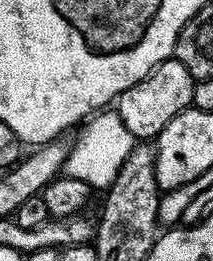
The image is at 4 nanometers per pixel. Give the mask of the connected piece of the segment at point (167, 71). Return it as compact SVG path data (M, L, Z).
M176 58L164 60L156 66L135 86L123 90L123 94L115 101L115 111L123 120L123 126L133 136L134 141L149 142L158 136L179 114L183 114L193 103L193 85L195 81L191 70L183 66Z

